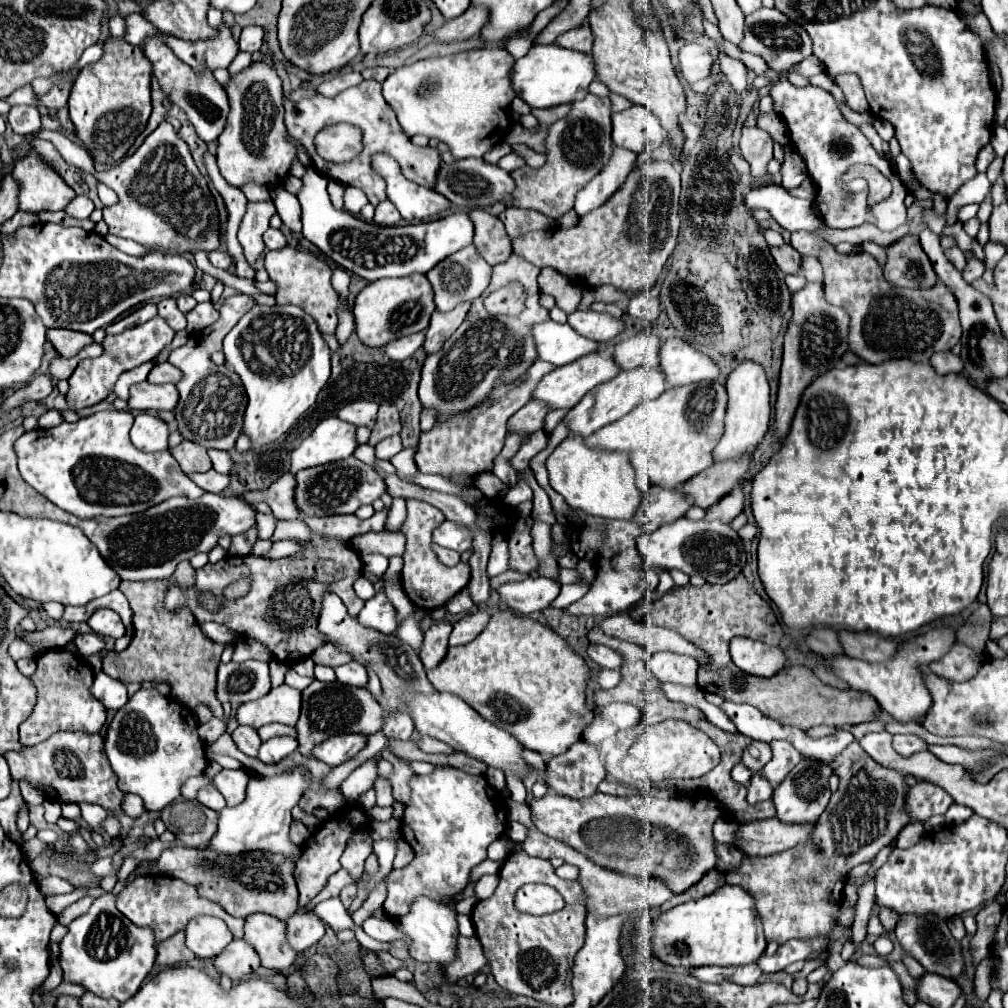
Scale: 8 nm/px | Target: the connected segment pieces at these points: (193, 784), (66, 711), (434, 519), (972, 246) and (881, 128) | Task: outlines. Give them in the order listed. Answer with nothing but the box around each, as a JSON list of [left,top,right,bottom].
[[182,776,210,800],[20,648,106,746],[400,500,472,610],[944,222,984,262],[874,120,894,140]]

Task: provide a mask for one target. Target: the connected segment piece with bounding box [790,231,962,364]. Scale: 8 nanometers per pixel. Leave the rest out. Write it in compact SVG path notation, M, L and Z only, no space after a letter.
M792 232L790 244L794 244L802 256L814 256L824 266L826 300L850 314L848 346L862 360L870 364L882 364L896 358L928 362L934 352L952 350L960 342L962 328L958 320L958 302L942 282L930 290L896 288L884 280L882 268L870 254L838 254L828 240L814 232Z

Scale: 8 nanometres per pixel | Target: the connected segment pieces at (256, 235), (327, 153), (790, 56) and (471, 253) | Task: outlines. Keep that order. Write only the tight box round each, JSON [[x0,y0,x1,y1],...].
[[238,200,276,268],[314,124,362,162],[740,8,812,72],[426,244,492,312]]

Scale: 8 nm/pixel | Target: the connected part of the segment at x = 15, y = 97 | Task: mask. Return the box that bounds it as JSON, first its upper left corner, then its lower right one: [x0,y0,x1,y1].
[6,86,40,106]

